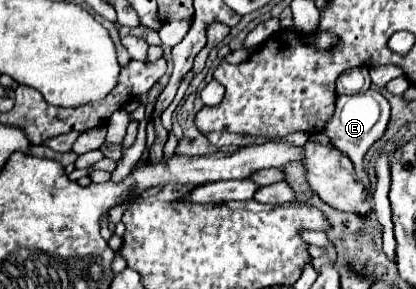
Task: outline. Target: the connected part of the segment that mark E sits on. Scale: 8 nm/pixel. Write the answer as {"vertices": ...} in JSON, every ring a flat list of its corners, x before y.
{"vertices":[[370,88,368,92,360,92,360,94,354,94,354,96,338,96,336,112,324,128,324,134,332,140,332,144,354,162,358,178,364,182,364,186,366,186,364,190,368,190,368,192,372,190,372,182,370,182,370,176,364,170,364,154,368,152,368,148,376,140,380,140,380,136,384,134,384,130,388,126,388,120,390,120,388,100,378,90]]}

